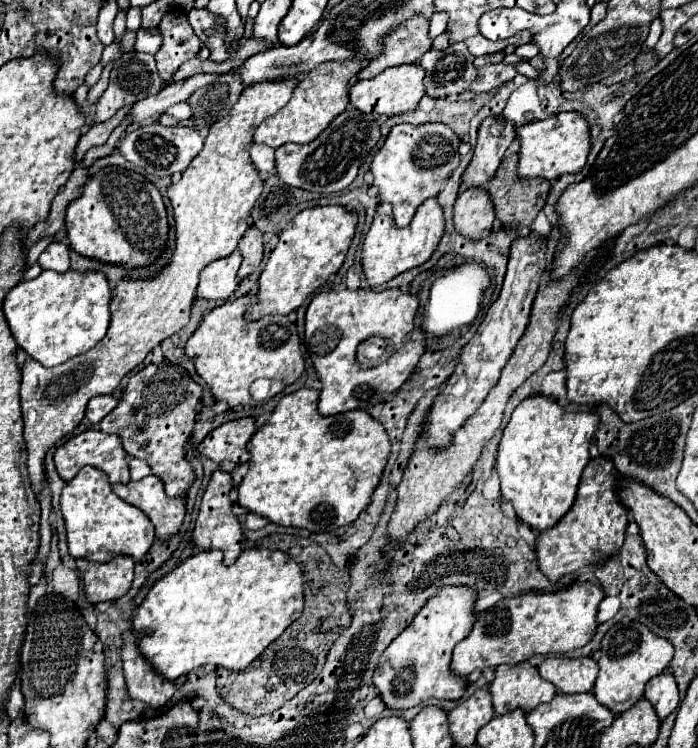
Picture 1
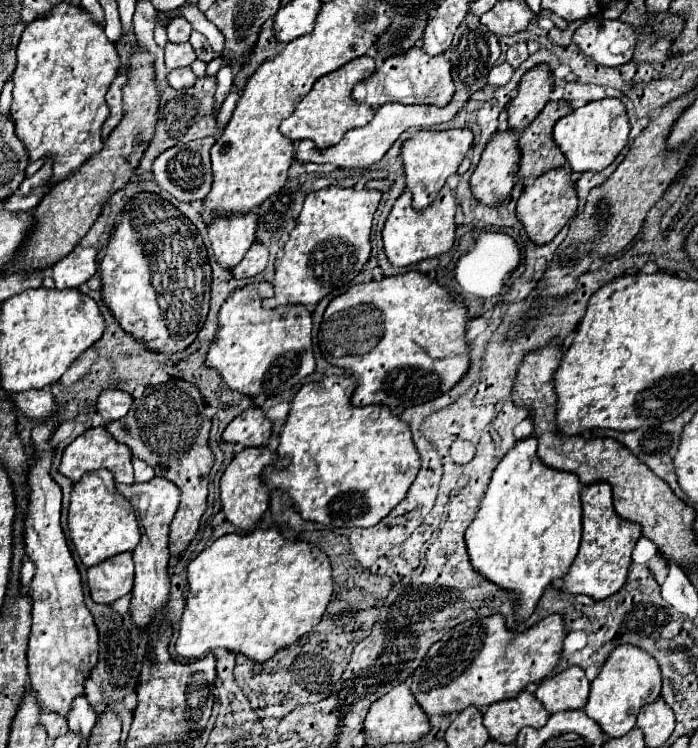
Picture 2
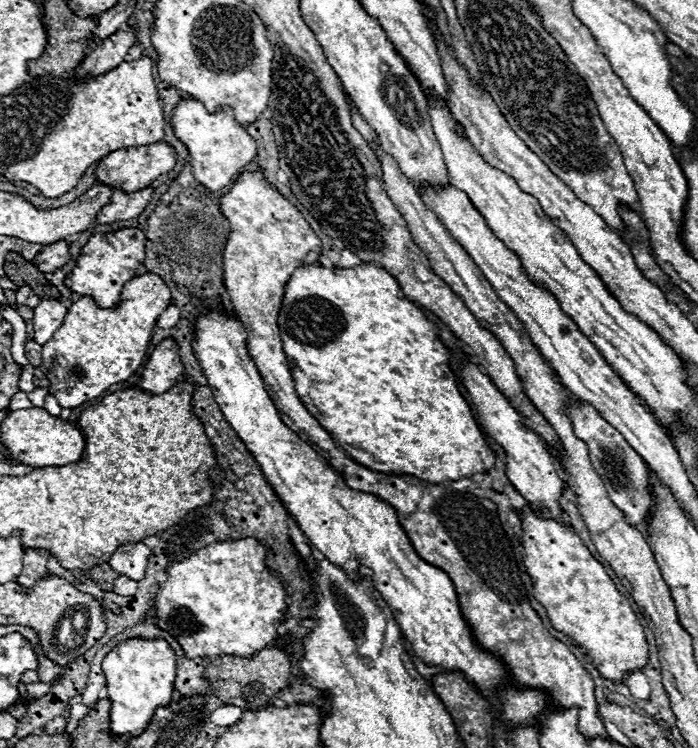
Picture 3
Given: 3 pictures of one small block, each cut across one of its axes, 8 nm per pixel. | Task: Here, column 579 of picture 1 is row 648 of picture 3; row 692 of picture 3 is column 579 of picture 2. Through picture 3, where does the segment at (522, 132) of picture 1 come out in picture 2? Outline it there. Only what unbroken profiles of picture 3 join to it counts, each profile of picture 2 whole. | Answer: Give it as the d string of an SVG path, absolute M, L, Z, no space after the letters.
M616 98L588 102L586 106L576 108L568 116L560 118L554 126L554 140L564 152L574 172L588 172L588 170L600 172L606 166L610 166L622 152L622 148L628 144L628 134L630 134L630 122L626 106L622 100Z

